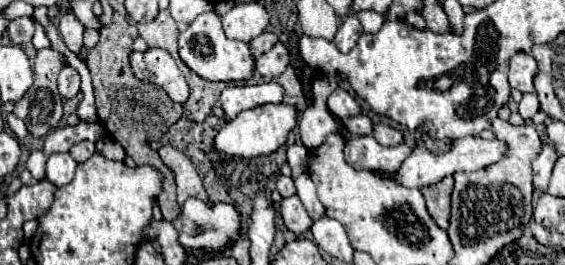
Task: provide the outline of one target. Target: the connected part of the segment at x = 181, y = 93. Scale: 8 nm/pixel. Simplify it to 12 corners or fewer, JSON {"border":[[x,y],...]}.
{"border":[[165,49],[135,51],[137,79],[175,103],[189,99],[185,75]]}

